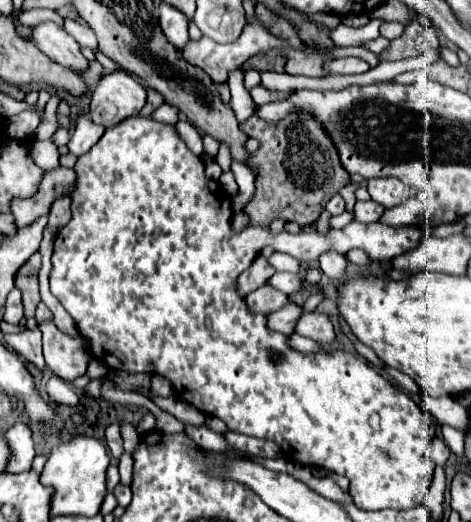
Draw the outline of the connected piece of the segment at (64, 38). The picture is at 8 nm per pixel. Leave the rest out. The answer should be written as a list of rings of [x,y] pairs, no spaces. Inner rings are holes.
[[[55,22],[33,26],[33,44],[73,74],[81,76],[89,68],[89,60],[81,54],[81,46]]]

